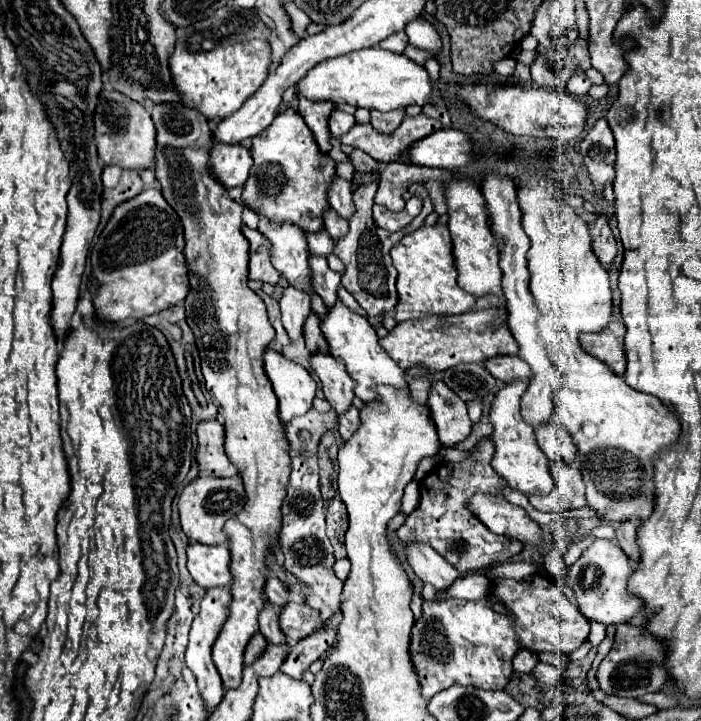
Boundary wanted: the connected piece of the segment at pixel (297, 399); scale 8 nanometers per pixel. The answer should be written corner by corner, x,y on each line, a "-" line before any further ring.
269,348
265,352
265,372
279,398
279,416
283,422
309,412
315,400
317,384
303,366

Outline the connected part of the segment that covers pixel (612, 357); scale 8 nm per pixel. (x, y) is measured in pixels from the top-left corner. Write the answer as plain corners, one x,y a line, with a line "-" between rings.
611,322
601,332
581,334
581,348
585,348
593,358
599,358
609,368
613,368
617,376
623,376
625,372
623,338
625,338
625,324

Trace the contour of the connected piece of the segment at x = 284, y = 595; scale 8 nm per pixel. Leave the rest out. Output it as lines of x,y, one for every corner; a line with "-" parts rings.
269,574
267,584
265,584
265,596
269,598
269,602
277,606
285,606
289,602
289,594
291,594
289,588
285,588
285,584
277,580
277,576

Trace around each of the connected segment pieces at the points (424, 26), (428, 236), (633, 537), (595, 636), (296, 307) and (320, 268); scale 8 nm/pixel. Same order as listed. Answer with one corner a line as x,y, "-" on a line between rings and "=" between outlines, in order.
423,16
413,18
407,26
405,26
405,34
409,38
409,44
419,48
419,50
427,50
433,54
433,58
441,56
443,44
441,44
441,36
435,30
435,26
431,22
427,22
=
423,226
417,232
405,236
399,246
391,250
393,266
397,268
397,292
399,302
395,306
395,320
419,320
423,316
441,314
465,314
473,310
475,296
465,292
457,284
457,268
451,246
451,234
445,226
=
621,522
621,524
615,526
615,530
617,530
617,540
619,540
621,550
633,562
639,562
641,552
639,552
639,544
637,544
637,526
635,526
635,522
=
591,622
591,632
589,632
587,642
597,648
603,642
603,638
605,638
605,626
599,622
=
287,286
279,304
281,304
281,314
283,314
283,326
289,338
301,340
305,320
311,314
311,296
307,296
305,292
293,286
=
311,256
309,266
313,270
313,286
317,294
323,298
327,308
333,308
337,302
337,290
341,288
341,274
327,266
327,258

